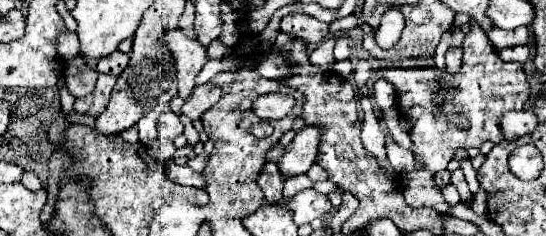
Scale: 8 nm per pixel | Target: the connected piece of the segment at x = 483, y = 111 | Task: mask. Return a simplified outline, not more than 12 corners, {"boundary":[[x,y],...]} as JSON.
{"boundary":[[472,21],[458,73],[378,69],[430,173],[522,111],[530,85]]}

